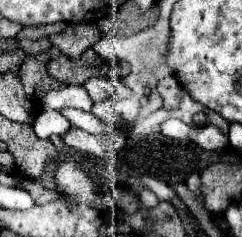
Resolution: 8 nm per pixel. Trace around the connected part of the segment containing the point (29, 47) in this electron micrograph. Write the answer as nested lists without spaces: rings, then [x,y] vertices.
[[[22,39],[22,41],[18,41],[18,47],[20,47],[24,53],[32,55],[32,53],[38,53],[38,51],[46,51],[46,49],[50,49],[52,45],[50,45],[50,41],[48,41],[48,39],[40,39],[40,41]]]

